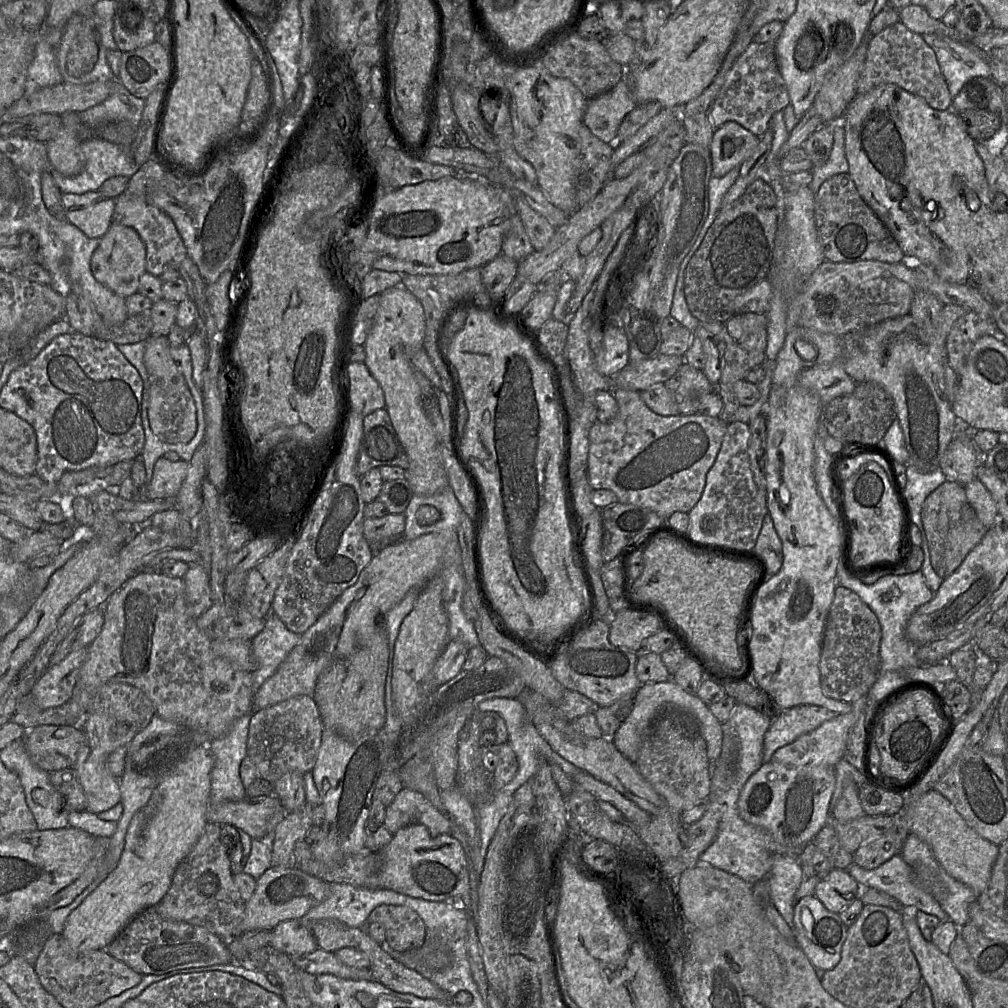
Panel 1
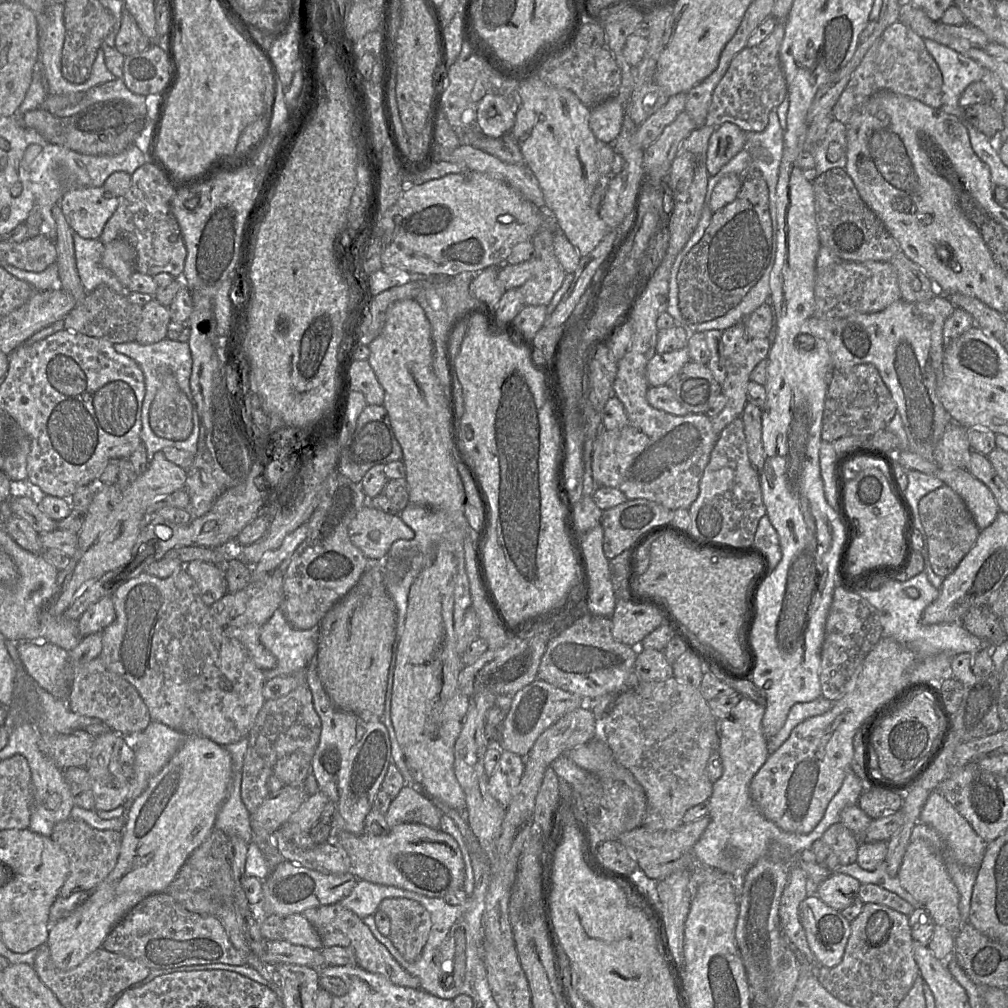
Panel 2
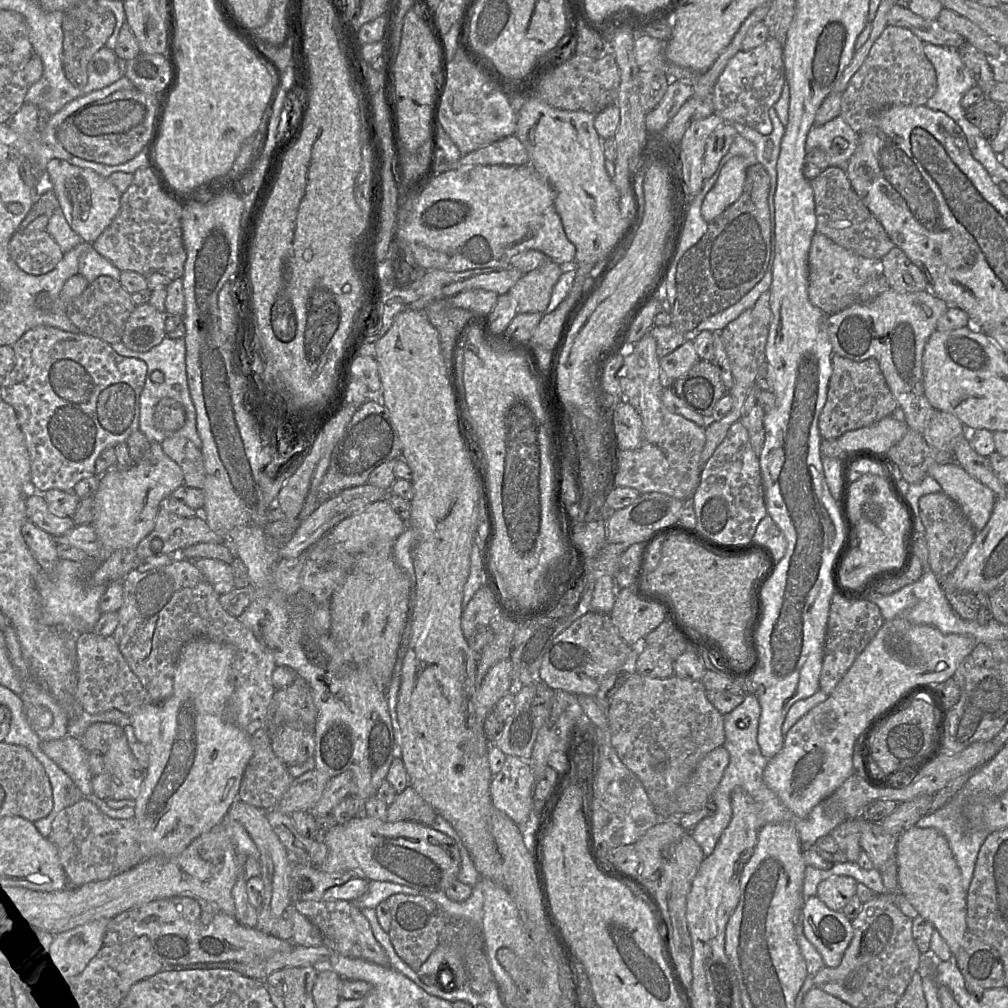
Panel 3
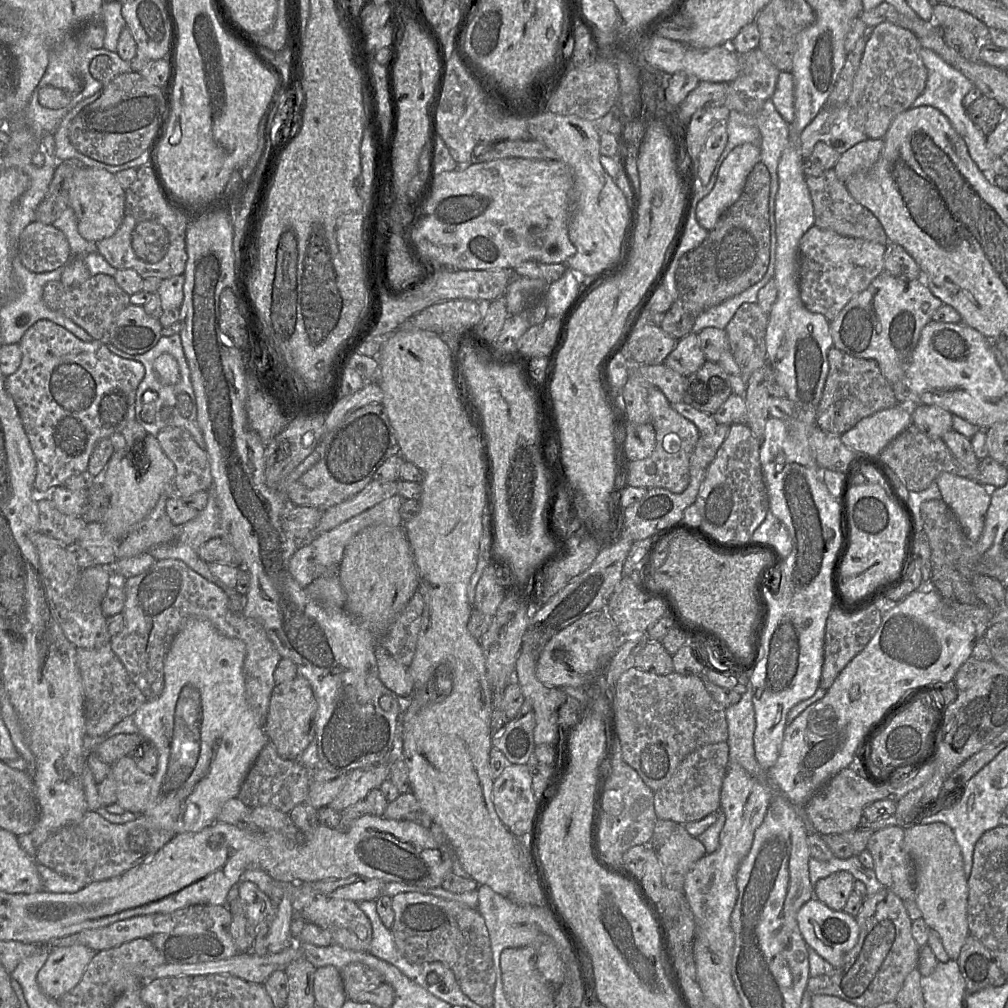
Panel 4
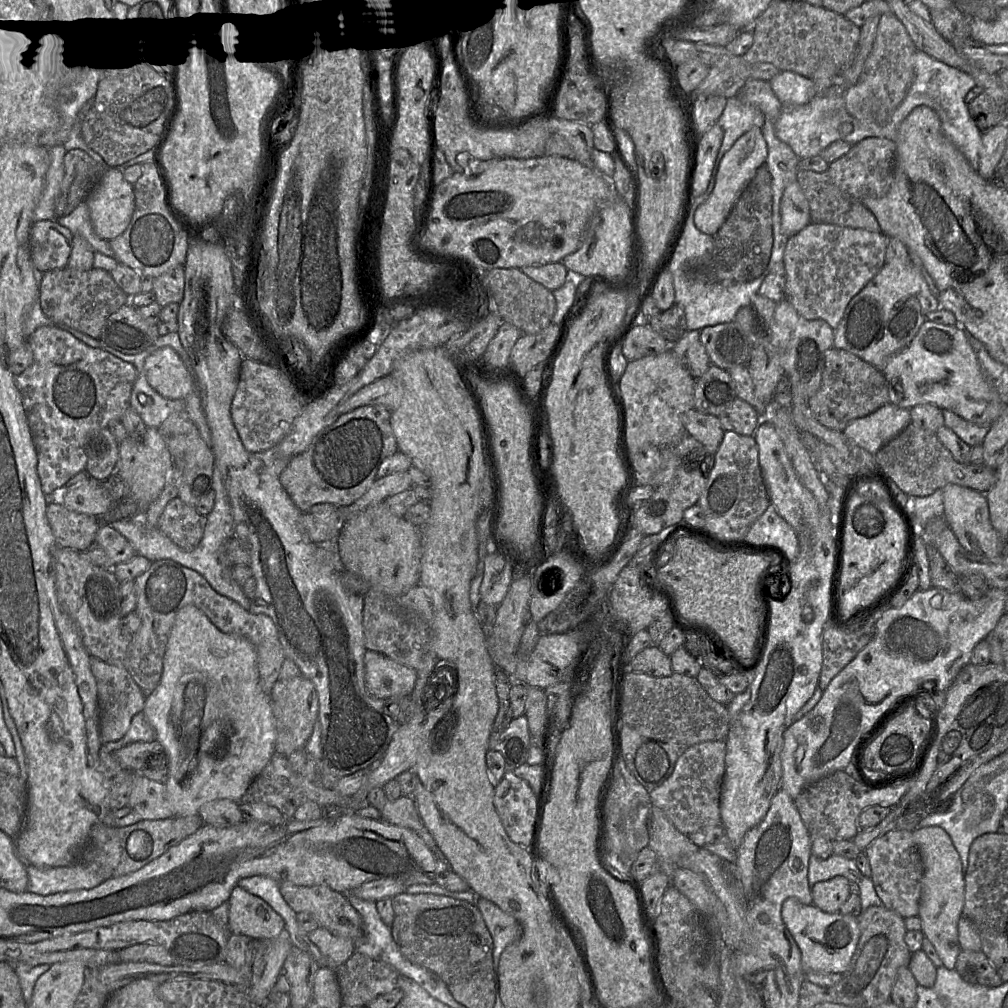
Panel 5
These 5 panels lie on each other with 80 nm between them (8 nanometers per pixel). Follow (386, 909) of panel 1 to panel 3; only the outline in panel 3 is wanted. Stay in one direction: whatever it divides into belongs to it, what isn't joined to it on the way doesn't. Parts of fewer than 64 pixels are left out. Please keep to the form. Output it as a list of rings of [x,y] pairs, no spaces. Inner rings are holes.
[[[395,894],[386,900],[391,915],[390,941],[397,955],[412,969],[417,970],[439,946],[458,948],[464,959],[464,968],[471,989],[478,993],[487,990],[494,980],[485,952],[482,925],[444,912],[434,902],[421,896]]]

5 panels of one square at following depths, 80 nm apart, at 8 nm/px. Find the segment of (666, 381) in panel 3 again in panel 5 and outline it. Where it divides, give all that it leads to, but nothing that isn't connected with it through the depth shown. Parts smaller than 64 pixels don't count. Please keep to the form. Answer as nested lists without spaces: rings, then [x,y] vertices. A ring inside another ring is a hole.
[[[687,331],[678,342],[671,344],[671,350],[675,357],[694,378],[701,377],[711,365],[700,339],[700,331]]]

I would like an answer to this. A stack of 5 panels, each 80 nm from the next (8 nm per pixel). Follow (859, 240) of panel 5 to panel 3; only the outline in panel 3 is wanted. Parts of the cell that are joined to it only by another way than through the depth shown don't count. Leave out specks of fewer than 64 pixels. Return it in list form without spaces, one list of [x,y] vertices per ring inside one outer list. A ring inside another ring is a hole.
[[[816,232],[808,256],[808,297],[810,302],[827,315],[854,304],[857,293],[872,276],[881,273],[881,260],[864,258],[836,244],[827,236]]]

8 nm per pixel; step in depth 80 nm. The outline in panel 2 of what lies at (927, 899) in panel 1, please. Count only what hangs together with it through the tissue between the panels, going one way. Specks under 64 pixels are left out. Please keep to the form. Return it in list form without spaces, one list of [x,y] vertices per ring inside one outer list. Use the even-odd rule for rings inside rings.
[[[884,861],[872,871],[862,869],[856,862],[848,865],[838,865],[832,873],[843,873],[856,878],[861,884],[875,884],[890,892],[894,892],[902,899],[907,901],[914,909],[922,908],[919,903],[909,892],[901,885],[898,876],[891,877],[886,870]]]

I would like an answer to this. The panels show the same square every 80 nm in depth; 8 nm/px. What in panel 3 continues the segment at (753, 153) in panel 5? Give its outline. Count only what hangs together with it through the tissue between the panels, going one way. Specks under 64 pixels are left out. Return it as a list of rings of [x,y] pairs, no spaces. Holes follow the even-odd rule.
[[[740,156],[733,157],[722,167],[716,183],[701,204],[701,215],[706,222],[711,222],[740,198],[748,168]]]

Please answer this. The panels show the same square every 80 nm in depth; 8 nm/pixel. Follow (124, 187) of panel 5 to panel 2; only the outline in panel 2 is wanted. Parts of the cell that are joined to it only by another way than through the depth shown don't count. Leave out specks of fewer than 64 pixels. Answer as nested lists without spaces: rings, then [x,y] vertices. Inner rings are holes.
[[[104,186],[76,187],[64,191],[60,205],[74,232],[85,239],[99,239],[118,201]]]

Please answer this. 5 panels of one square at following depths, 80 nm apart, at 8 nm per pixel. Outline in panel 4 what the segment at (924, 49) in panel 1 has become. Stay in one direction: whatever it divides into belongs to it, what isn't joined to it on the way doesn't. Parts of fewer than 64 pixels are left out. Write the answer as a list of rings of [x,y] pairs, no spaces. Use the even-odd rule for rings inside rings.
[[[890,22],[880,23],[873,28],[846,103],[851,124],[868,139],[884,138],[894,118],[911,108],[912,103],[924,91],[928,73],[920,56],[921,49],[919,39],[907,29]]]

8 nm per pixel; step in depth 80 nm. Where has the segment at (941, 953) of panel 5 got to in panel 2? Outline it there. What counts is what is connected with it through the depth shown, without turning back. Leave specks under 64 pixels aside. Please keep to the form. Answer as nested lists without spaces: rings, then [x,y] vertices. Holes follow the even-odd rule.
[[[923,840],[911,841],[906,848],[897,876],[902,887],[921,903],[935,924],[945,927],[956,937],[963,926],[959,911],[960,894],[941,854]]]

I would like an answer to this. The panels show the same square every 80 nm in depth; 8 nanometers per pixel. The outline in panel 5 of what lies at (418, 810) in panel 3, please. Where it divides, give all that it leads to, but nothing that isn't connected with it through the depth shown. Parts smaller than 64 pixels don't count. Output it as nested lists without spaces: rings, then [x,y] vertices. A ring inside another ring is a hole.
[[[402,795],[397,800],[388,801],[380,814],[384,821],[415,832],[425,828],[412,796]]]

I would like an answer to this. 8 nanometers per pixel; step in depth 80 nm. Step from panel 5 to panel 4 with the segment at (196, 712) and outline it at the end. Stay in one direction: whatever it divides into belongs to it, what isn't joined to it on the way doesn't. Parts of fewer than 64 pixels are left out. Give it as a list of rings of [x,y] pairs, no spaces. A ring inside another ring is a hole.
[[[189,618],[182,629],[173,639],[164,659],[164,689],[159,697],[146,700],[133,715],[134,723],[139,734],[153,743],[158,752],[158,767],[153,775],[148,802],[144,814],[161,828],[177,834],[185,832],[199,832],[217,821],[218,813],[225,802],[236,798],[248,775],[249,770],[257,759],[261,750],[270,742],[255,713],[248,705],[246,699],[243,664],[246,656],[245,643],[237,638],[230,638],[221,634],[210,621],[200,618]]]

